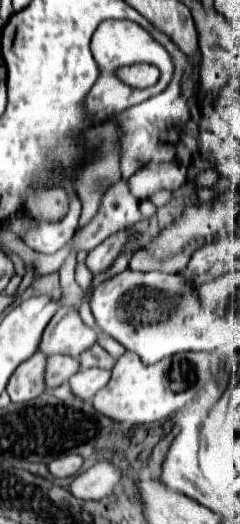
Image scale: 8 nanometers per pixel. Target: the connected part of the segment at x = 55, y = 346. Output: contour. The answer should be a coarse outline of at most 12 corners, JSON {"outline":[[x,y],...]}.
{"outline":[[65,307],[45,327],[39,351],[77,357],[97,333]]}

